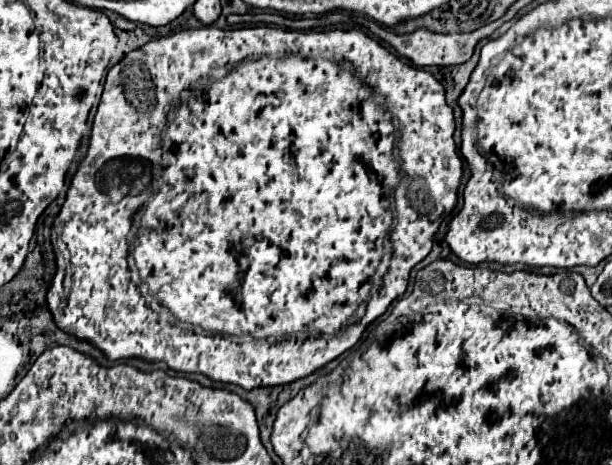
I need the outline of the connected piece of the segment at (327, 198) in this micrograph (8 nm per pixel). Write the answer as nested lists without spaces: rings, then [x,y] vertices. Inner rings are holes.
[[[201,27],[201,29],[189,29],[189,31],[179,31],[179,33],[175,33],[175,35],[169,35],[169,37],[161,37],[161,39],[155,39],[155,41],[151,41],[151,43],[147,43],[147,45],[143,45],[143,47],[141,47],[141,49],[135,49],[135,51],[131,51],[131,53],[129,53],[129,55],[125,55],[125,57],[123,57],[123,59],[121,59],[121,61],[119,61],[119,63],[117,63],[117,65],[115,65],[115,67],[111,67],[111,69],[109,69],[109,75],[107,75],[107,81],[105,81],[105,89],[103,89],[103,95],[101,95],[101,103],[99,103],[99,109],[97,109],[97,115],[95,115],[95,119],[93,119],[93,131],[91,131],[91,143],[89,143],[89,151],[87,151],[87,157],[85,157],[85,159],[83,159],[83,163],[81,163],[81,165],[79,165],[79,169],[77,169],[77,173],[75,173],[75,175],[73,175],[73,181],[71,181],[71,187],[69,187],[69,191],[67,191],[67,199],[65,199],[65,203],[63,203],[63,207],[61,207],[61,211],[59,211],[59,215],[57,215],[57,217],[55,217],[55,221],[53,221],[53,231],[51,231],[51,241],[53,241],[53,247],[55,247],[55,253],[57,253],[57,273],[55,273],[55,277],[53,277],[53,283],[51,283],[51,287],[49,287],[49,309],[51,309],[51,313],[53,313],[53,317],[55,317],[55,321],[57,321],[57,325],[59,325],[59,327],[61,327],[61,329],[63,329],[63,331],[67,331],[67,333],[73,333],[73,335],[77,335],[77,337],[81,337],[81,339],[87,339],[87,341],[91,341],[91,343],[93,343],[93,345],[95,345],[95,347],[99,347],[99,349],[101,349],[101,351],[103,351],[103,353],[105,353],[105,355],[107,355],[107,357],[109,357],[109,359],[111,359],[111,361],[117,361],[117,359],[129,359],[129,357],[145,357],[145,359],[149,359],[149,361],[165,361],[165,363],[167,363],[167,365],[169,365],[169,367],[171,367],[171,369],[175,369],[175,371],[183,371],[183,373],[203,373],[203,375],[207,375],[207,377],[209,377],[209,379],[213,379],[213,381],[221,381],[221,383],[235,383],[235,385],[241,385],[241,387],[243,387],[243,389],[255,389],[255,387],[269,387],[269,385],[285,385],[285,383],[291,383],[291,381],[295,381],[295,379],[301,379],[301,377],[307,377],[307,375],[311,375],[311,373],[313,373],[313,371],[315,371],[315,369],[319,369],[319,367],[323,367],[323,365],[325,365],[325,363],[327,363],[327,361],[331,361],[331,359],[335,359],[335,357],[339,357],[339,355],[341,355],[341,353],[345,353],[345,351],[347,351],[347,349],[351,349],[351,347],[353,347],[353,346],[354,346],[354,345],[355,345],[355,344],[357,344],[357,343],[358,343],[358,342],[359,342],[359,337],[361,337],[361,336],[362,336],[362,333],[363,333],[363,332],[364,332],[364,330],[365,330],[365,328],[367,328],[367,326],[368,326],[368,325],[369,325],[369,324],[370,324],[370,323],[372,323],[372,322],[373,322],[373,321],[375,321],[375,320],[377,320],[377,319],[378,319],[378,318],[379,318],[379,315],[383,315],[383,314],[384,314],[384,313],[385,313],[385,311],[387,311],[387,308],[388,308],[388,307],[389,307],[389,305],[391,305],[391,303],[393,303],[393,299],[395,299],[395,297],[399,297],[399,295],[403,295],[403,293],[405,293],[405,289],[407,289],[407,279],[409,279],[409,271],[411,271],[411,269],[413,269],[413,267],[415,267],[415,265],[417,265],[417,263],[419,263],[419,261],[421,261],[421,259],[425,259],[425,257],[427,257],[427,253],[429,253],[429,251],[431,251],[431,245],[433,245],[433,235],[435,235],[435,231],[437,231],[437,227],[439,227],[439,223],[441,223],[441,219],[443,219],[443,215],[447,215],[447,213],[449,213],[449,211],[451,211],[451,209],[453,209],[453,207],[455,207],[455,203],[457,203],[457,189],[459,189],[459,181],[461,181],[461,169],[463,169],[463,161],[461,161],[461,157],[459,157],[459,155],[457,155],[457,149],[455,149],[455,141],[453,141],[453,131],[455,131],[455,121],[453,121],[453,109],[451,109],[451,107],[449,107],[449,105],[447,105],[447,103],[445,103],[445,91],[443,91],[443,87],[441,87],[441,83],[439,83],[439,81],[437,81],[437,79],[435,79],[435,77],[433,77],[433,75],[431,75],[431,73],[429,73],[429,71],[423,71],[423,69],[417,69],[417,67],[413,67],[413,65],[409,65],[409,63],[403,63],[403,61],[401,61],[401,59],[397,59],[397,57],[395,57],[395,55],[393,55],[393,53],[389,53],[389,51],[387,51],[387,49],[383,49],[383,47],[381,47],[381,45],[379,45],[379,43],[375,43],[375,41],[371,41],[371,37],[367,37],[367,35],[365,35],[365,33],[361,33],[361,31],[329,31],[329,33],[299,33],[299,31],[285,31],[285,29],[279,29],[279,27],[247,27],[247,29],[215,29],[215,27]],[[321,51],[323,51],[323,53],[327,53],[327,55],[329,55],[329,59],[337,59],[337,61],[339,61],[339,65],[337,65],[337,63],[335,63],[335,61],[329,61],[329,59],[323,59],[323,57],[325,57],[325,55],[319,55],[319,53],[321,53]],[[215,65],[237,65],[237,67],[235,67],[235,69],[231,69],[231,71],[227,71],[227,73],[225,73],[225,77],[223,77],[223,79],[217,79],[217,81],[213,81],[213,83],[211,83],[211,85],[209,85],[209,81],[207,81],[207,75],[209,75],[209,73],[211,73],[211,71],[213,71],[213,69],[215,69]],[[189,91],[191,91],[191,95],[189,95],[189,97],[187,97],[187,99],[185,99],[185,101],[183,101],[183,103],[181,103],[181,93],[189,93]],[[371,93],[373,93],[373,95],[381,95],[381,97],[383,97],[383,99],[385,99],[385,105],[389,105],[389,107],[391,107],[391,113],[389,113],[389,111],[383,111],[383,109],[379,109],[379,107],[377,107],[377,105],[375,105],[375,103],[373,103],[373,99],[371,99]],[[173,109],[175,109],[175,119],[173,119],[173,123],[171,123],[171,125],[169,125],[169,131],[167,131],[167,137],[165,137],[165,139],[163,139],[163,157],[161,157],[161,133],[163,133],[163,127],[165,127],[165,123],[167,123],[167,117],[169,117],[169,113],[171,113],[171,111],[173,111]],[[391,117],[393,117],[393,121],[395,121],[395,123],[397,123],[397,125],[399,125],[399,131],[401,131],[401,137],[399,137],[399,139],[397,139],[397,157],[399,157],[399,159],[401,159],[401,169],[403,169],[403,177],[401,177],[401,181],[399,181],[399,185],[397,185],[397,205],[395,205],[395,207],[397,207],[397,213],[395,213],[395,221],[397,221],[397,223],[395,223],[395,229],[393,229],[393,231],[391,231],[391,242],[390,242],[390,241],[389,241],[389,240],[387,240],[387,235],[389,235],[389,233],[390,233],[390,230],[391,230],[391,228],[392,228],[392,221],[393,221],[393,218],[394,218],[394,216],[393,216],[393,214],[392,214],[392,211],[391,211],[391,209],[390,209],[390,201],[389,201],[389,199],[387,199],[387,197],[385,197],[385,177],[395,177],[395,173],[397,173],[397,165],[395,165],[395,157],[393,157],[393,143],[395,143],[395,129],[393,129],[393,123],[391,123]],[[413,177],[421,177],[421,179],[425,179],[425,183],[427,183],[427,191],[413,191]],[[143,203],[147,203],[147,205],[145,205],[145,209],[143,209],[143,213],[141,213],[141,229],[139,229],[139,231],[137,231],[137,237],[135,237],[135,247],[133,247],[133,257],[135,257],[135,261],[134,261],[134,259],[133,259],[133,257],[132,257],[132,255],[131,255],[131,254],[129,254],[129,249],[131,249],[131,241],[127,241],[127,239],[129,239],[129,233],[131,233],[131,225],[133,225],[133,217],[135,217],[135,213],[137,213],[137,211],[139,211],[139,209],[141,209],[141,207],[143,207]],[[67,269],[71,269],[71,287],[69,287],[69,291],[67,291],[67,295],[65,295],[65,285],[63,285],[63,279],[65,279],[65,275],[67,275]],[[139,275],[141,275],[141,279],[145,279],[145,281],[147,281],[147,283],[149,283],[149,289],[151,289],[151,293],[155,293],[155,295],[157,295],[157,299],[159,299],[159,301],[161,301],[161,303],[163,303],[163,305],[165,305],[165,307],[167,307],[167,309],[171,309],[171,311],[173,311],[173,313],[175,313],[175,317],[177,317],[177,319],[179,319],[179,321],[189,321],[189,323],[195,323],[195,325],[201,325],[201,327],[203,327],[203,329],[207,329],[207,331],[211,331],[211,333],[203,333],[203,331],[201,331],[201,333],[195,333],[195,331],[185,331],[185,329],[183,329],[183,327],[177,327],[177,325],[171,325],[171,323],[174,323],[174,321],[175,321],[175,320],[174,320],[174,317],[172,317],[172,316],[171,316],[171,317],[169,317],[169,323],[167,323],[167,325],[161,325],[161,323],[159,323],[159,315],[157,315],[157,313],[159,313],[159,314],[160,314],[160,312],[162,312],[162,311],[163,311],[163,310],[161,310],[161,309],[162,309],[162,308],[163,308],[163,307],[162,307],[162,306],[161,306],[161,305],[160,305],[160,303],[159,303],[159,302],[158,302],[158,301],[156,301],[156,299],[155,299],[155,298],[154,298],[154,297],[152,297],[152,296],[151,296],[151,295],[148,295],[148,293],[149,293],[149,289],[148,289],[148,285],[147,285],[147,284],[146,284],[146,283],[145,283],[145,281],[144,281],[144,280],[141,280],[141,279],[140,279],[140,278],[139,278]],[[371,282],[372,282],[372,283],[373,283],[373,291],[376,291],[376,290],[377,290],[377,289],[378,289],[378,288],[379,288],[379,291],[377,291],[377,293],[375,293],[375,295],[371,295],[371,299],[369,299],[369,301],[368,301],[368,303],[367,303],[367,305],[366,305],[366,311],[365,311],[365,315],[363,315],[363,319],[361,319],[361,321],[357,321],[357,323],[351,323],[351,325],[347,325],[347,321],[349,321],[349,317],[351,317],[351,315],[353,315],[353,313],[355,313],[355,309],[357,309],[357,307],[359,307],[359,305],[361,305],[361,303],[363,303],[363,301],[365,301],[365,297],[367,297],[367,295],[369,295],[369,289],[371,289]],[[219,333],[227,333],[227,335],[233,335],[233,333],[235,333],[235,335],[241,335],[241,333],[249,333],[249,335],[253,335],[253,337],[255,337],[255,339],[253,339],[253,341],[249,341],[249,343],[235,343],[235,341],[231,341],[231,339],[227,339],[227,337],[221,337],[221,335],[219,335]],[[295,333],[304,333],[304,334],[306,334],[306,335],[307,335],[307,336],[311,336],[311,335],[312,335],[312,334],[313,334],[313,333],[329,333],[329,335],[333,335],[333,337],[331,337],[331,339],[311,339],[311,337],[307,337],[307,339],[303,339],[303,341],[297,341],[297,339],[279,339],[279,337],[287,337],[287,335],[295,335]]]

